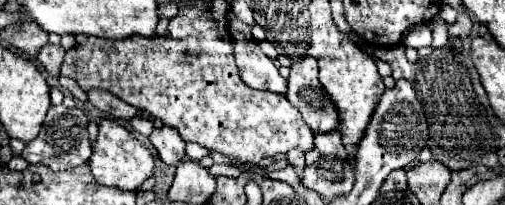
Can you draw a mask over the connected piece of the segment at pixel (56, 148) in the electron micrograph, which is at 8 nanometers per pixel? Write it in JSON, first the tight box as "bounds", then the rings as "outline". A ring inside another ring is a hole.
{"bounds":[22,104,92,170],"outline":[[[64,104],[50,106],[40,134],[34,140],[30,140],[22,150],[22,158],[26,158],[30,164],[40,162],[52,170],[68,170],[80,166],[90,160],[90,154],[92,154],[92,144],[88,138],[86,114],[80,108],[66,108]]]}

